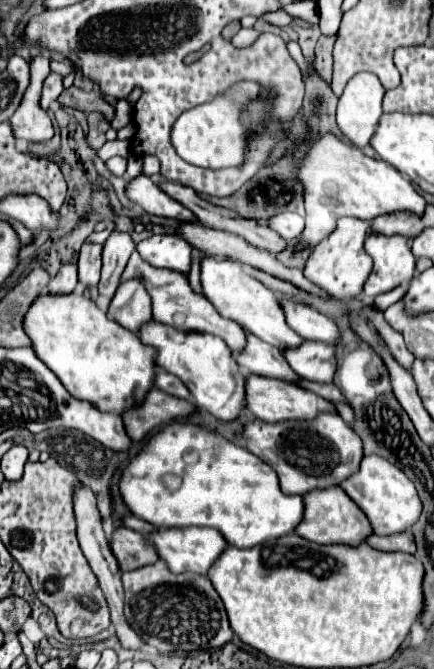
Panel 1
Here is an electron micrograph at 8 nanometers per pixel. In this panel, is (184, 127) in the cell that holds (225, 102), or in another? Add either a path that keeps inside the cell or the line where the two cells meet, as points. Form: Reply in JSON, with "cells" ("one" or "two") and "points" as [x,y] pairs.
{"cells":"one","points":[[202,109]]}

